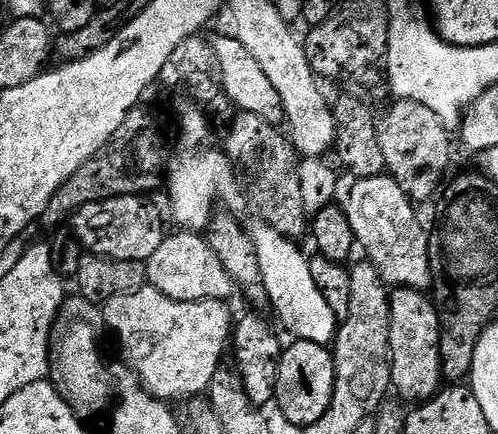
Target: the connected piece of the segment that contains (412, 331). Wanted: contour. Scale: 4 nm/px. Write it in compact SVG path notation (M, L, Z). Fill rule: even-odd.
M396 288L388 297L390 302L390 354L392 355L392 388L404 400L423 402L432 399L442 388L440 371L440 314L435 303L424 297L419 288Z

